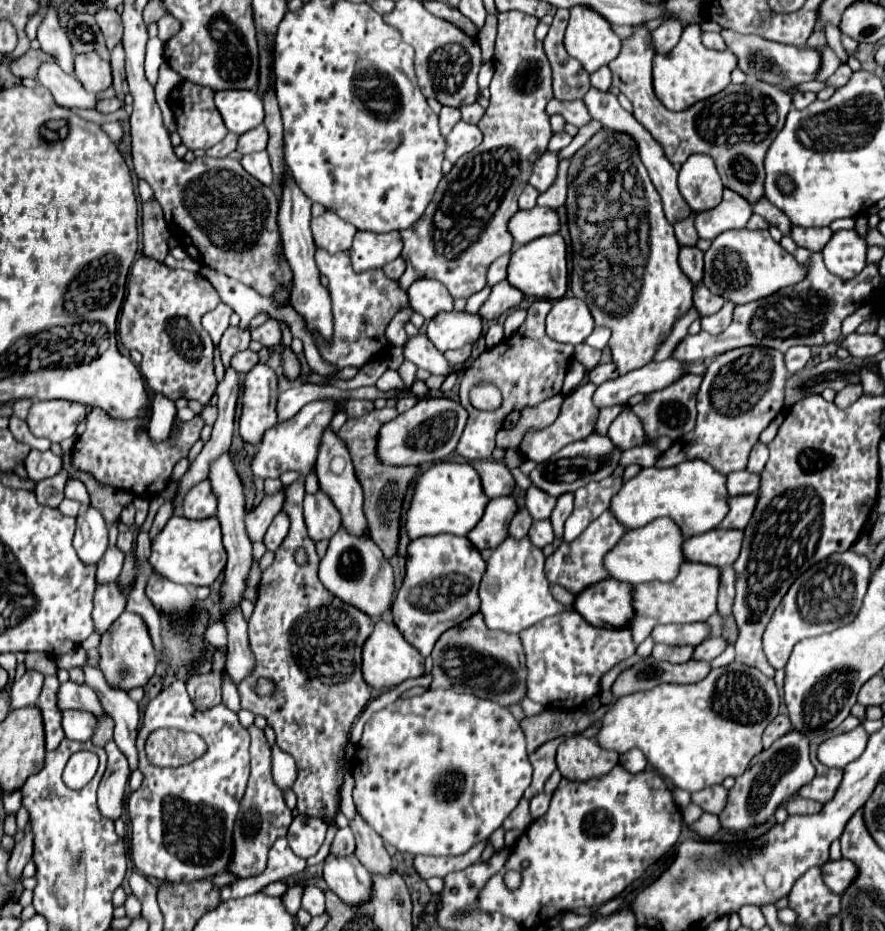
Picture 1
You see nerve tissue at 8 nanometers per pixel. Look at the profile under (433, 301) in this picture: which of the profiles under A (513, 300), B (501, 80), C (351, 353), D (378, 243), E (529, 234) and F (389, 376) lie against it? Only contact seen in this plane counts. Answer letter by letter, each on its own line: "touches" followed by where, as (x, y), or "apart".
A: apart
B: touches (436, 280)
C: touches (407, 297)
D: apart
E: apart
F: apart

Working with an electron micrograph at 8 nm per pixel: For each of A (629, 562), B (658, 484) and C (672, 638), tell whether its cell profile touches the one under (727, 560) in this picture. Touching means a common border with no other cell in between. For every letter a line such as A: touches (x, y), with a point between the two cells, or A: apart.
A: touches (682, 550)
B: touches (701, 532)
C: apart

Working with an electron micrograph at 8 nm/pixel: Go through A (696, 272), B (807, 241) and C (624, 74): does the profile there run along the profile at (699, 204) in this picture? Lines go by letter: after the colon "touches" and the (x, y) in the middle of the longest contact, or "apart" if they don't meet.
A: apart
B: apart
C: touches (712, 160)

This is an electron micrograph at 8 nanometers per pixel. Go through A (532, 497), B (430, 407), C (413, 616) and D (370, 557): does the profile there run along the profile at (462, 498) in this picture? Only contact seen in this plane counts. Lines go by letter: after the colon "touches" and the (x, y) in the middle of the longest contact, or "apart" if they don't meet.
A: apart
B: touches (435, 462)
C: touches (439, 534)
D: apart

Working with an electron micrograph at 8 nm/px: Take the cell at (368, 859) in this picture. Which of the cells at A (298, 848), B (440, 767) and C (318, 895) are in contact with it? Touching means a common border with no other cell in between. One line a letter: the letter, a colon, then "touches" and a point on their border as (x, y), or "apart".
A: apart
B: touches (373, 830)
C: apart

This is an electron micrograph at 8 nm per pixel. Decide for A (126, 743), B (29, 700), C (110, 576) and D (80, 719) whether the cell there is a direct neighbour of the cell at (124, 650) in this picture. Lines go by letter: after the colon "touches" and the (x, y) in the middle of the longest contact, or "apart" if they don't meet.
A: touches (108, 682)
B: apart
C: apart
D: apart

